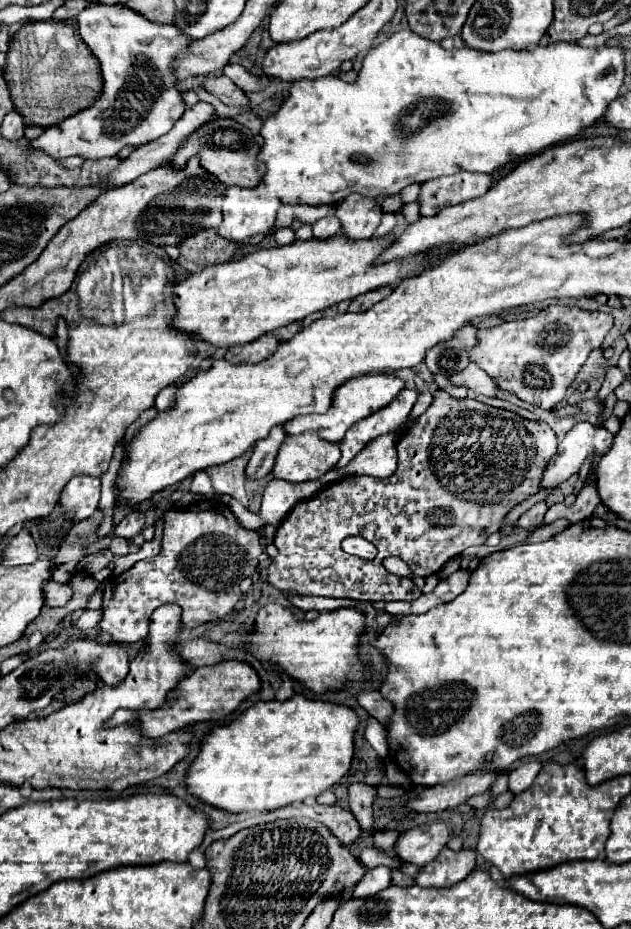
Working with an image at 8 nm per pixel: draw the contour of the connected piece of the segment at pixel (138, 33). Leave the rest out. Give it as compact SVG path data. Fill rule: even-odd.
M94 2L88 4L76 20L82 40L100 60L104 90L90 108L46 128L30 142L30 148L44 150L54 160L68 156L100 160L116 156L124 146L144 146L172 130L186 108L170 64L192 40L184 38L172 24L154 26L154 22L148 22L144 16L124 6L104 6Z

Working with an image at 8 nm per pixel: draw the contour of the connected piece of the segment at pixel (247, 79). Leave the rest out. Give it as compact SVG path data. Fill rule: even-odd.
M228 64L228 66L224 66L222 68L222 74L224 76L230 76L230 80L234 80L244 92L252 92L252 90L260 90L260 88L264 88L266 84L270 84L270 80L268 78L264 78L264 76L252 76L250 72L246 72L242 66L238 66L238 64Z

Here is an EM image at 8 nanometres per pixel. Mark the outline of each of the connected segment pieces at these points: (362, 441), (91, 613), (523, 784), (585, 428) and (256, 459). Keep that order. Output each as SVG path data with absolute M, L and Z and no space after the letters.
M404 388L388 406L384 406L384 410L378 410L376 414L356 422L356 426L352 426L352 430L348 430L348 434L340 442L342 458L338 466L346 466L346 462L350 462L350 458L354 458L362 450L362 446L368 444L368 440L380 434L396 432L408 420L416 398L418 390Z
M84 610L80 618L74 622L74 626L80 632L94 632L98 628L98 622L102 618L102 610Z
M528 760L528 762L522 762L518 768L514 768L510 772L510 778L508 778L508 790L512 790L512 794L520 794L524 790L528 790L536 778L536 774L540 772L542 764L536 762L536 760Z
M590 422L574 424L574 428L558 444L556 456L548 462L540 488L552 490L558 484L566 482L580 470L588 454L606 454L612 446L612 440L614 434L608 432L604 426Z
M276 426L264 440L254 446L254 454L246 466L246 478L264 478L266 474L270 474L276 450L280 448L280 442L284 442L284 436L286 432L282 430L282 426Z

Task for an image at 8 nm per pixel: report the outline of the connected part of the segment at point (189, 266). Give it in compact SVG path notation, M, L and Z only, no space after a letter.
M198 230L178 244L178 266L188 272L200 272L204 266L232 260L234 246L236 244L232 240L220 238L216 230Z

